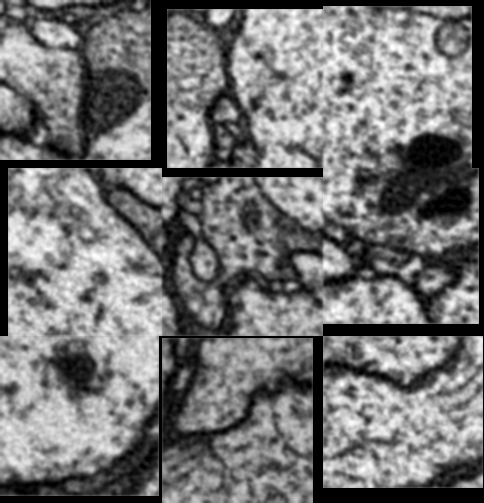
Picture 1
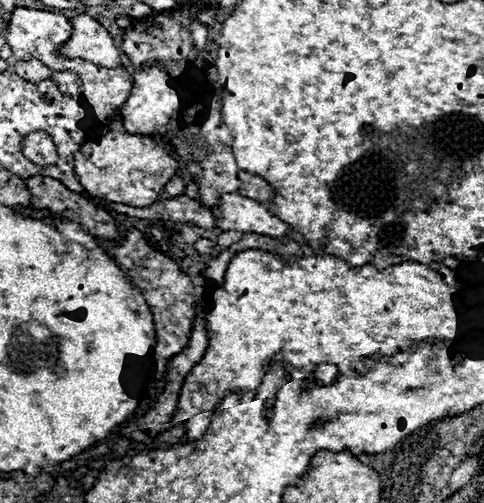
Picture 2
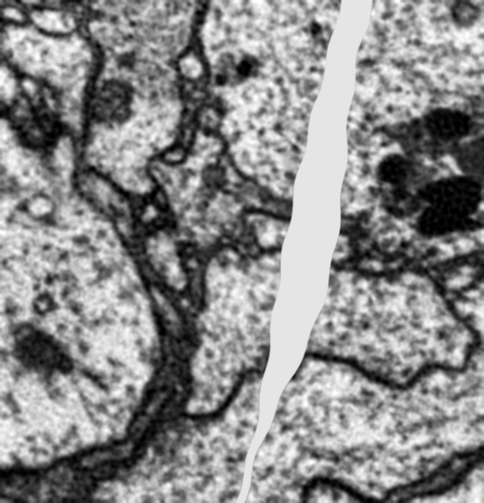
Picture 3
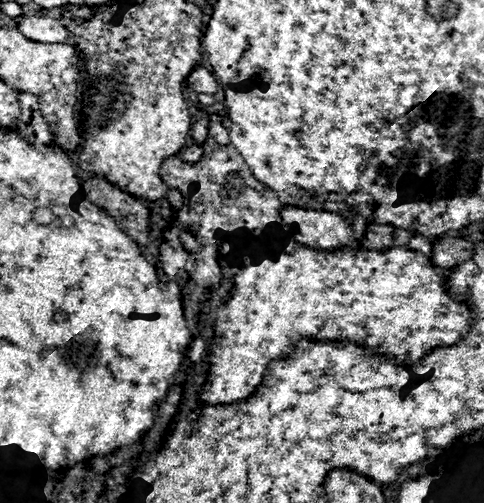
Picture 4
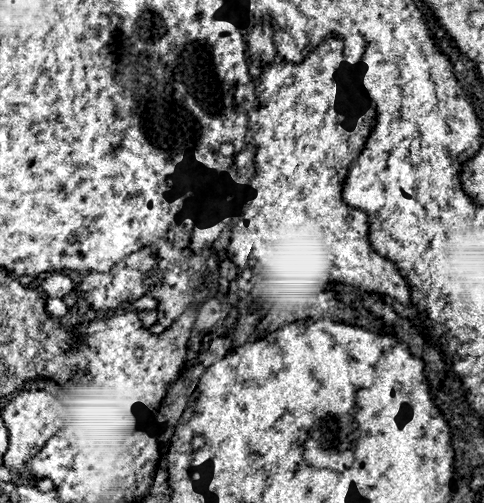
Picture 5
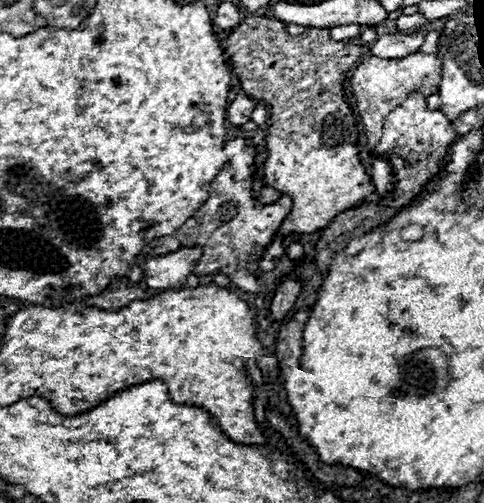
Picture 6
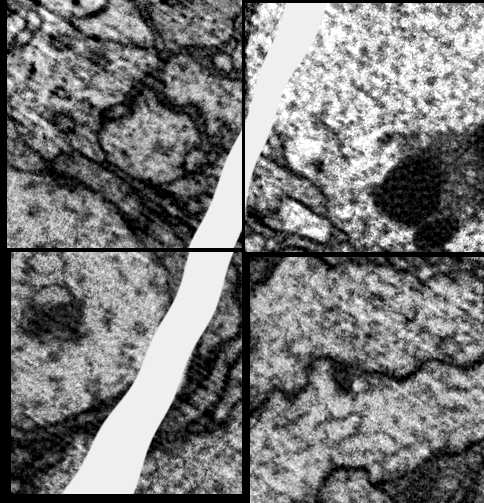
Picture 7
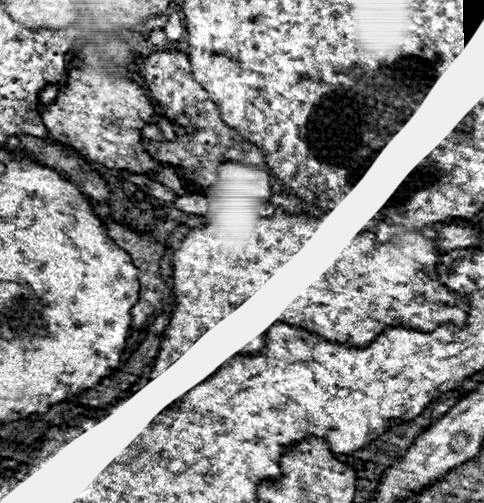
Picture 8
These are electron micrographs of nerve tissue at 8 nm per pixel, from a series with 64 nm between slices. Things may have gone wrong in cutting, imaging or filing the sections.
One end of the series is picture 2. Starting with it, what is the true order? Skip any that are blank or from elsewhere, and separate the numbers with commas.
2, 7, 8, 5, 6, 3, 4, 1

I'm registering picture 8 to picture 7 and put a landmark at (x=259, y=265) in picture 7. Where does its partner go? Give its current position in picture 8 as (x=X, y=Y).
(x=194, y=223)

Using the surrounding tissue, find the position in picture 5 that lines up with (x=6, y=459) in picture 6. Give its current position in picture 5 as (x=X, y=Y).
(x=421, y=46)

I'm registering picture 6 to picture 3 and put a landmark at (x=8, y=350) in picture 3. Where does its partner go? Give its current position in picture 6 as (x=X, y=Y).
(x=447, y=375)

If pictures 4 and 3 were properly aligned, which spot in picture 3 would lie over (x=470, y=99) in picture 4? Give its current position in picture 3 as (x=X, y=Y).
(x=473, y=118)

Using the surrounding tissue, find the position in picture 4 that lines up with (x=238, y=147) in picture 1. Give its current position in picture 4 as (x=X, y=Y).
(x=215, y=121)

